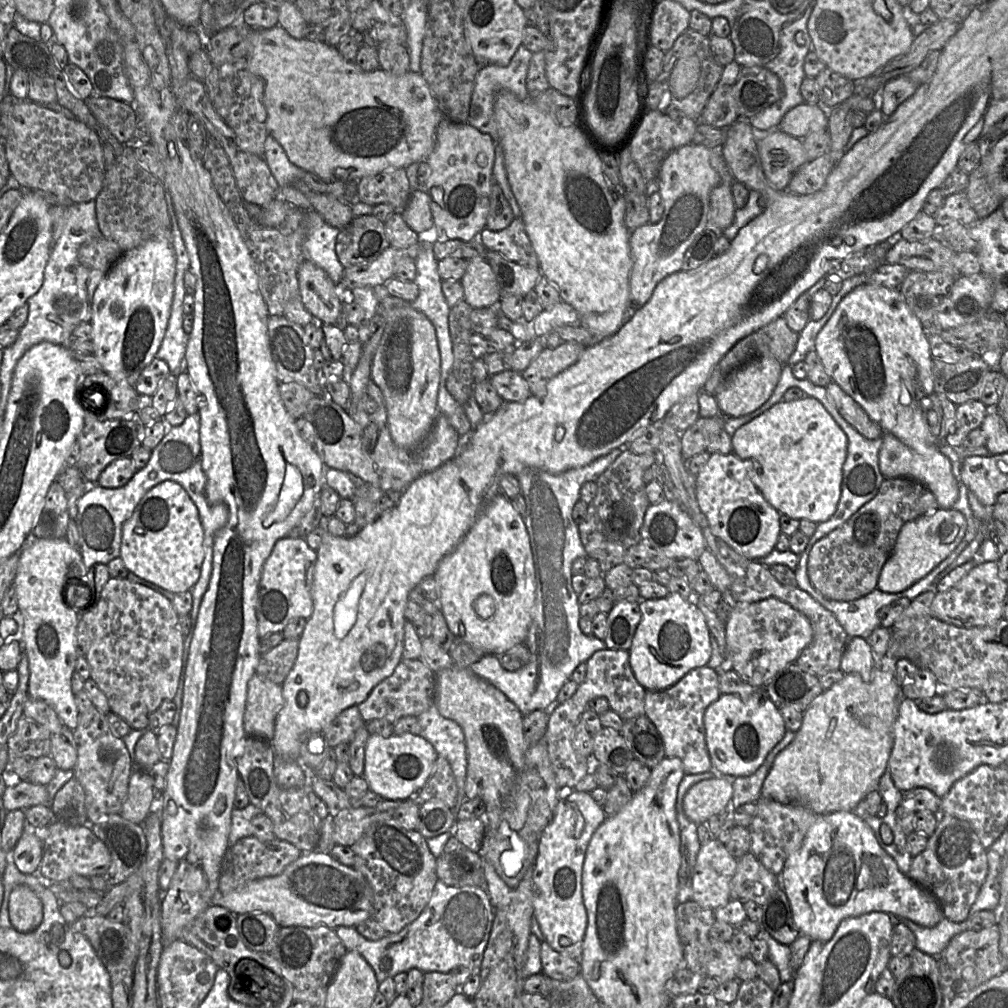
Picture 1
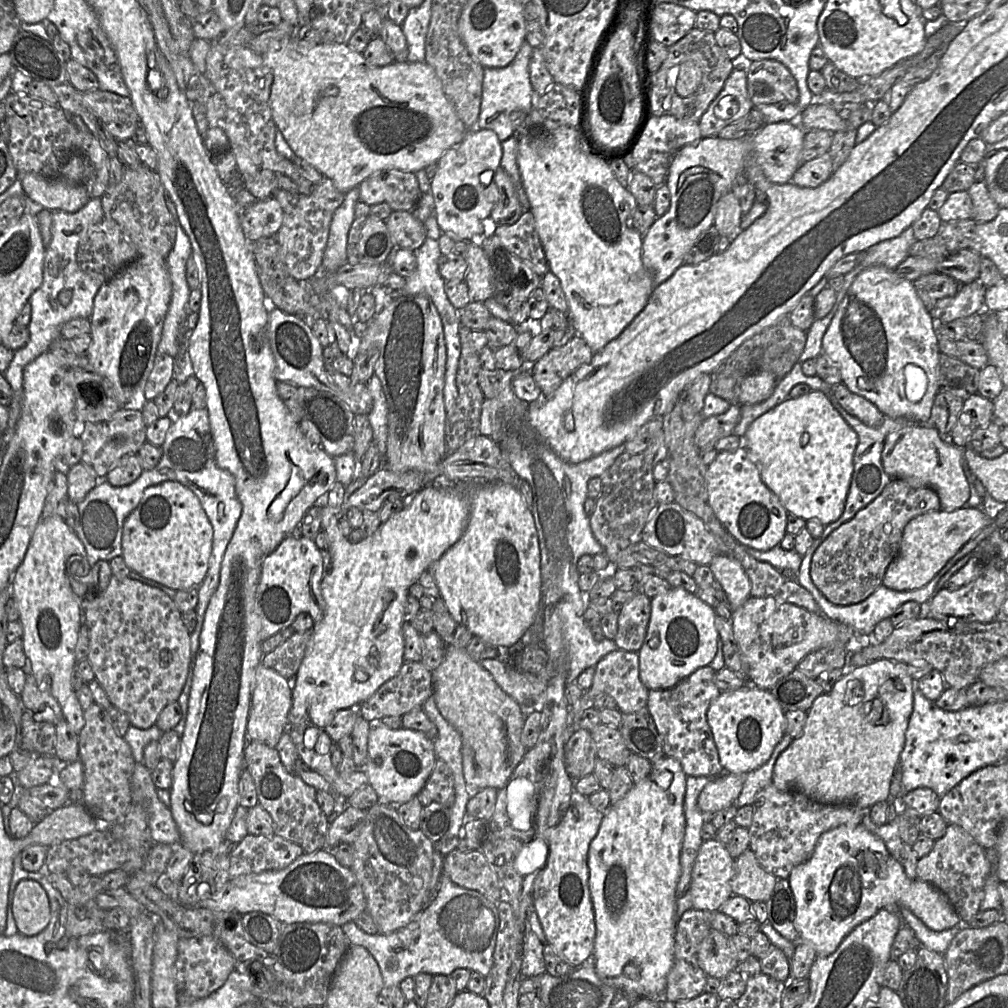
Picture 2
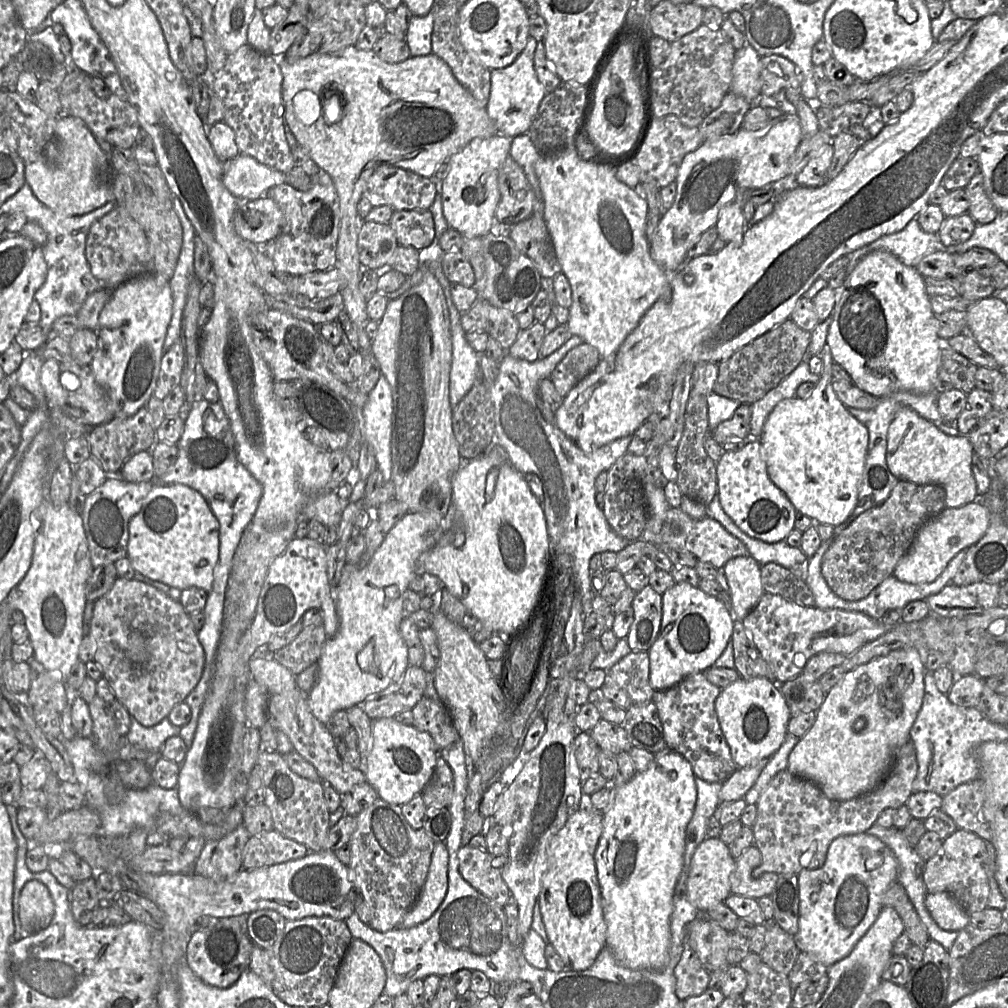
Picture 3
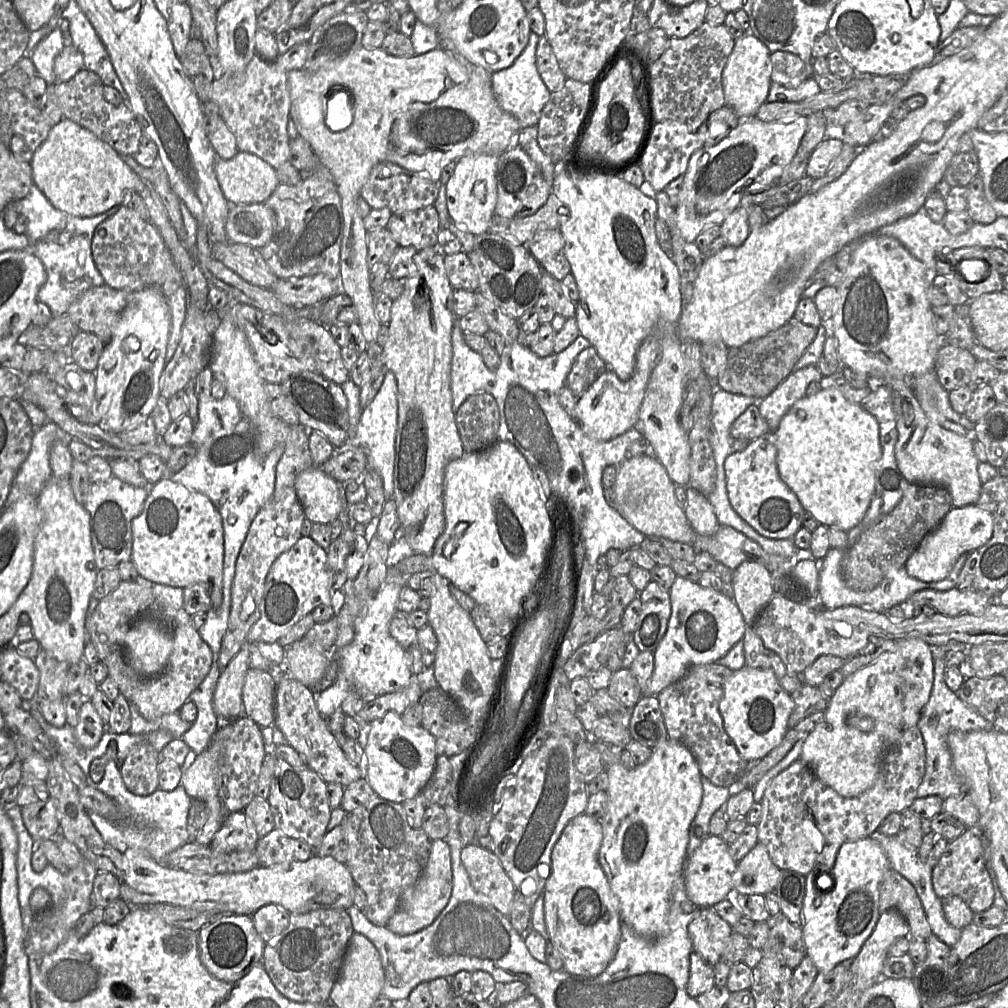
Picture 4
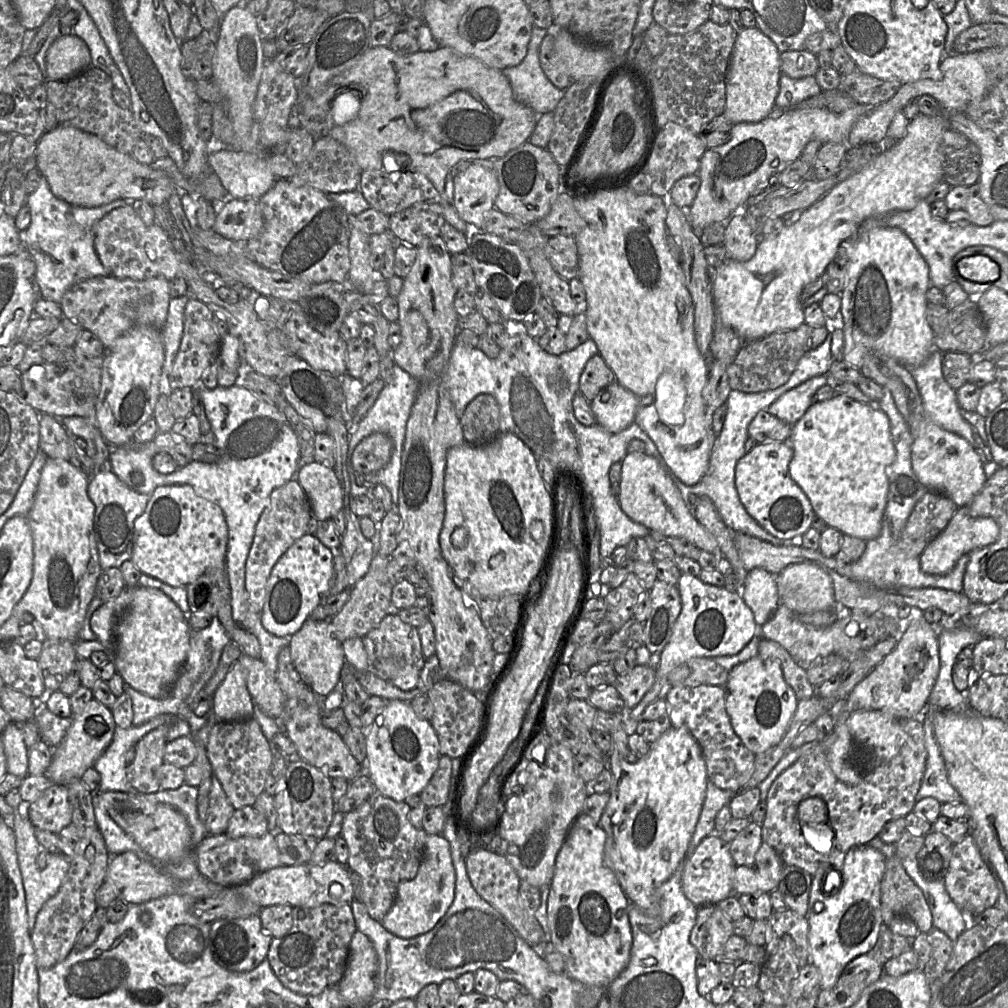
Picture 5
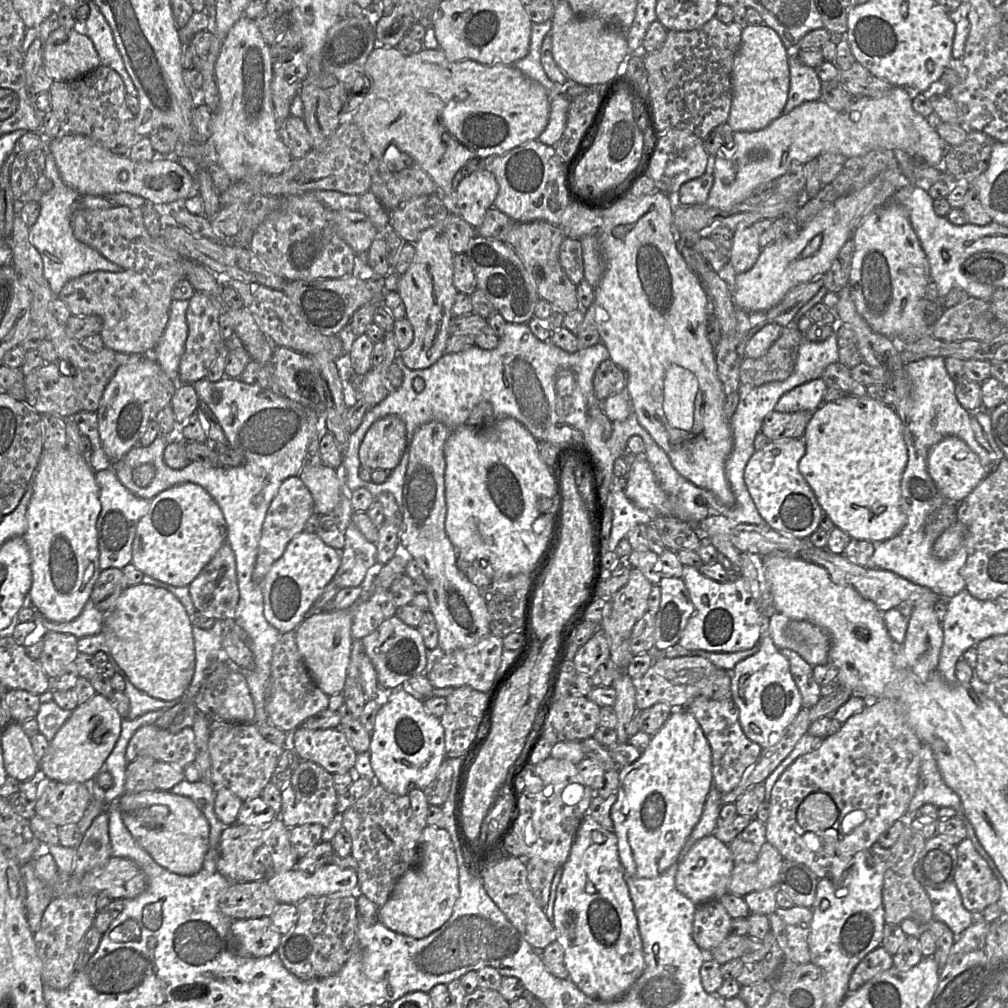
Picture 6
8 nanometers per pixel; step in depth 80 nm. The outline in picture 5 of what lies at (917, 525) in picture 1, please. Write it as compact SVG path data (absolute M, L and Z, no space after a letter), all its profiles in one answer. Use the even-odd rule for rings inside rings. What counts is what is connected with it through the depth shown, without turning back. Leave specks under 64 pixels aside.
M958 507L945 529L934 538L919 556L921 570L931 575L944 575L952 570L963 554L973 549L986 546L996 540L999 528L993 518L972 517L968 507Z

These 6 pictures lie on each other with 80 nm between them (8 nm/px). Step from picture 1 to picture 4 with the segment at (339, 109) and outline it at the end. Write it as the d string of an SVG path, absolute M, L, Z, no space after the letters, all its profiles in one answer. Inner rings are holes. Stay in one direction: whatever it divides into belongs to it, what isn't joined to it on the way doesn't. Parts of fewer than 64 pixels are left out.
M361 47L360 49L356 50L334 66L328 66L326 68L318 70L315 73L309 73L305 69L291 70L287 72L287 79L291 100L290 119L294 122L298 135L304 138L310 144L313 152L318 158L318 162L325 166L333 175L334 183L341 197L342 211L344 217L344 228L340 250L340 290L351 298L353 305L356 309L357 322L361 327L365 339L368 341L368 343L377 342L378 333L382 324L375 315L375 295L370 286L370 267L367 263L367 230L364 227L364 218L360 215L358 210L358 199L359 197L361 197L362 187L366 183L372 169L375 166L379 166L379 163L390 162L405 169L428 175L434 182L439 183L443 168L453 160L459 160L463 156L477 153L501 155L511 146L516 146L516 135L520 131L519 122L514 116L504 111L498 104L492 89L491 78L480 78L480 76L478 76L476 73L469 73L465 67L463 67L456 59L454 59L440 47L437 47L436 49L425 54L415 54L412 57L407 58L391 56L385 53L380 48L366 49L364 47ZM316 86L327 86L327 88L332 88L332 91L339 88L339 90L345 90L349 93L352 101L353 121L348 128L341 131L333 131L327 126L325 120L325 115L327 112L327 103L325 104L324 113L322 112L321 97L318 94L311 92L311 90L316 90Z

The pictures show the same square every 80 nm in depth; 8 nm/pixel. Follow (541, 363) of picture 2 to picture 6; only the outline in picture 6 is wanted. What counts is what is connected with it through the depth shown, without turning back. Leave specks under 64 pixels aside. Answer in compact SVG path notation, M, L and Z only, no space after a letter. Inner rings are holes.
M612 360L603 361L593 378L596 399L603 401L609 396L626 390L626 373Z

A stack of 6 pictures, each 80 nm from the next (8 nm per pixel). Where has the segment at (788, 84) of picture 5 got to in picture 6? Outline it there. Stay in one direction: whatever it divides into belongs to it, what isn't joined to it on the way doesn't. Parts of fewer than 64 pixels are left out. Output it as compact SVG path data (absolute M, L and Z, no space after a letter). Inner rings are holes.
M798 49L789 52L790 88L783 115L806 102L821 99L822 82L816 70L801 63L796 56L797 52Z

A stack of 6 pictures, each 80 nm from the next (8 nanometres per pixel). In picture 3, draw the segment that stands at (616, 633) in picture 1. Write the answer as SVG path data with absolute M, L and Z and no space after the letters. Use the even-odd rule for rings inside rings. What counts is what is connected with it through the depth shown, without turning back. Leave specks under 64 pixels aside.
M649 584L636 592L631 607L634 621L626 636L632 651L647 651L656 641L662 619L662 595Z

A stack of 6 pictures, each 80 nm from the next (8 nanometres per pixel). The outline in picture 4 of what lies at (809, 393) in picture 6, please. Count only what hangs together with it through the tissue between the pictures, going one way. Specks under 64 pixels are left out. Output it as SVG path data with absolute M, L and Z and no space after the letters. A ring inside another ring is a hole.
M811 365L791 372L777 388L759 402L757 407L767 421L771 433L776 431L781 419L792 405L806 397L807 386L811 382L820 382L822 377L817 368Z

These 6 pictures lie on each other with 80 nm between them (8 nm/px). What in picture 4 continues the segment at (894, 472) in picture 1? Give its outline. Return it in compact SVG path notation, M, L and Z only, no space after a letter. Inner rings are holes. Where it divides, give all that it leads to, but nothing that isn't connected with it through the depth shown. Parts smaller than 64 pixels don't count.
M908 378L868 379L868 384L872 390L876 385L885 385L891 390L898 431L895 459L904 478L909 483L945 487L955 508L976 504L981 494L982 483L978 474L979 460L974 452L972 438L961 436L934 423L921 408Z

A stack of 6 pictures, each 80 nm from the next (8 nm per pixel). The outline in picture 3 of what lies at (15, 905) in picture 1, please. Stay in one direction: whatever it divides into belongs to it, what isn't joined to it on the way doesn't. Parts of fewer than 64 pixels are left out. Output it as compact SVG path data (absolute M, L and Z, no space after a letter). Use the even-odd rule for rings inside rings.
M28 881L19 897L19 919L24 934L45 929L54 914L54 903L48 888L40 881Z

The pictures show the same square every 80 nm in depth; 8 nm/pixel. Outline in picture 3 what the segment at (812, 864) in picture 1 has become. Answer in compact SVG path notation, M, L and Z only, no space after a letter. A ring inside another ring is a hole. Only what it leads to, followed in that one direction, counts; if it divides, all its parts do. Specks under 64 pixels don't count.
M867 833L843 835L835 838L827 851L822 867L802 870L798 875L799 930L794 936L800 951L814 956L822 966L829 967L846 957L877 919L882 899L899 876L899 864L892 851L877 837ZM928 893L925 906L933 920L943 930L961 931L970 923L970 914L950 893Z

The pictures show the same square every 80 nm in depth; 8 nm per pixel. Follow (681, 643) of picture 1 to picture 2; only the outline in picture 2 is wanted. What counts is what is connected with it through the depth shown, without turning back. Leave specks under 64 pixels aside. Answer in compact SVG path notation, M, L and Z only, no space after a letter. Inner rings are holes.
M671 587L651 598L647 632L638 651L639 676L649 690L671 688L698 668L710 664L720 640L714 624L716 615L713 607L681 587Z

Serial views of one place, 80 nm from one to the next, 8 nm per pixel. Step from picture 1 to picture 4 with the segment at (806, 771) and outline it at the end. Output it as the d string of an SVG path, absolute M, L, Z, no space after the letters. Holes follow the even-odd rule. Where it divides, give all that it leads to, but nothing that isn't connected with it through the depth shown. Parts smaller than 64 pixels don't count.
M909 638L899 640L898 644L895 646L895 649L881 654L875 661L857 670L856 672L852 673L843 680L843 682L837 688L833 696L828 700L828 706L824 711L825 715L824 721L820 725L818 725L813 731L811 731L804 739L799 759L805 762L812 769L812 771L814 772L814 774L818 779L820 779L827 786L831 787L833 790L835 790L839 795L847 798L857 797L861 795L862 793L867 791L876 781L881 769L882 759L886 751L903 736L906 730L917 725L922 710L929 699L931 689L933 686L933 680L934 680L934 659L932 656L930 645L920 638ZM853 715L857 715L859 717L864 716L870 717L874 721L874 728L871 731L865 732L865 731L859 731L853 726L849 726L847 724L847 719Z

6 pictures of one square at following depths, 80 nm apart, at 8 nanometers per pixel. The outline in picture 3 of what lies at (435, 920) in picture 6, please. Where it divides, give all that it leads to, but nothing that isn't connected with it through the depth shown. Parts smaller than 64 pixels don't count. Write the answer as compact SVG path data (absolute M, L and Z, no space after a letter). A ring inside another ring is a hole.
M444 842L434 843L423 888L398 927L411 928L428 920L441 905L448 889L449 854Z

